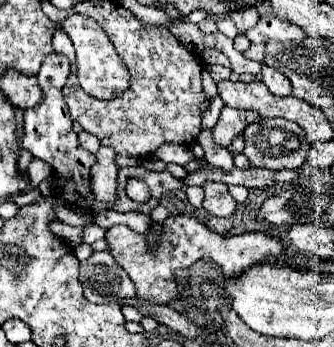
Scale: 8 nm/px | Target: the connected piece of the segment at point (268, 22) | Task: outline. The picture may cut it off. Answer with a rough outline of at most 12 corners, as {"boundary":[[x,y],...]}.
{"boundary":[[262,16],[248,40],[304,40],[306,32],[276,16]]}

